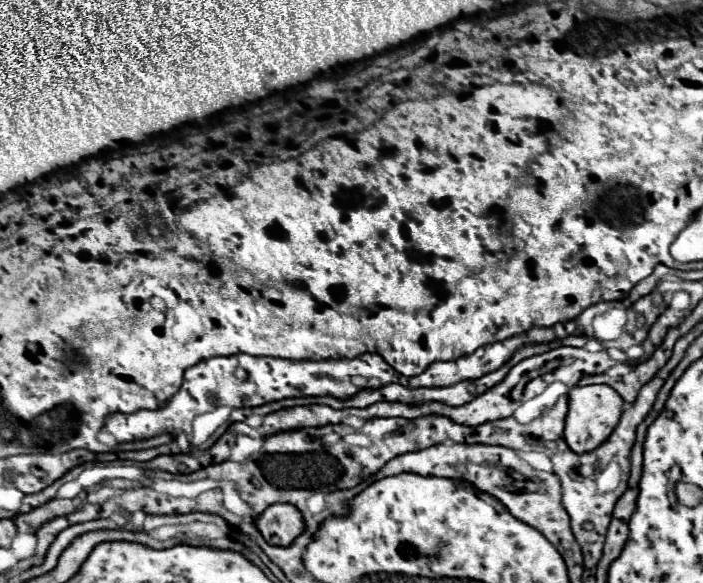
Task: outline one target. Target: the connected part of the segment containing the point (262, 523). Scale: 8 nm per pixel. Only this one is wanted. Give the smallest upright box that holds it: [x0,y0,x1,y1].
[253,504,303,546]

